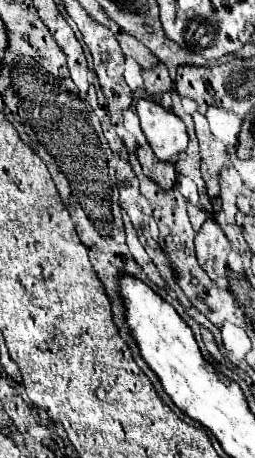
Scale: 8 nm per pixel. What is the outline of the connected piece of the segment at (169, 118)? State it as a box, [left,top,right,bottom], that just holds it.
[136,98,188,162]

